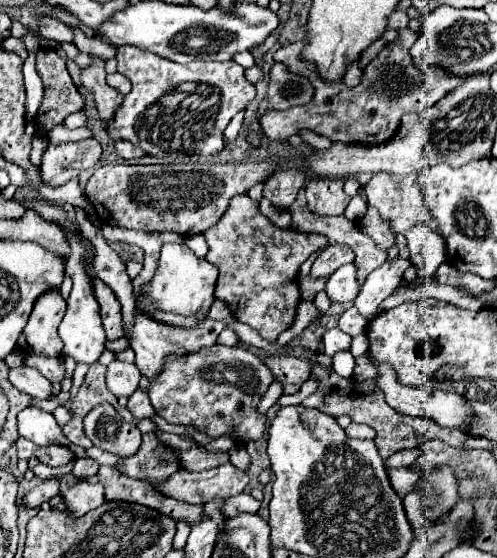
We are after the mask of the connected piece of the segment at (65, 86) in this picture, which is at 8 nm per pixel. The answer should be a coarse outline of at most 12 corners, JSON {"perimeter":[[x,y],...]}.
{"perimeter":[[36,52],[46,88],[36,122],[42,132],[84,106],[64,58]]}

